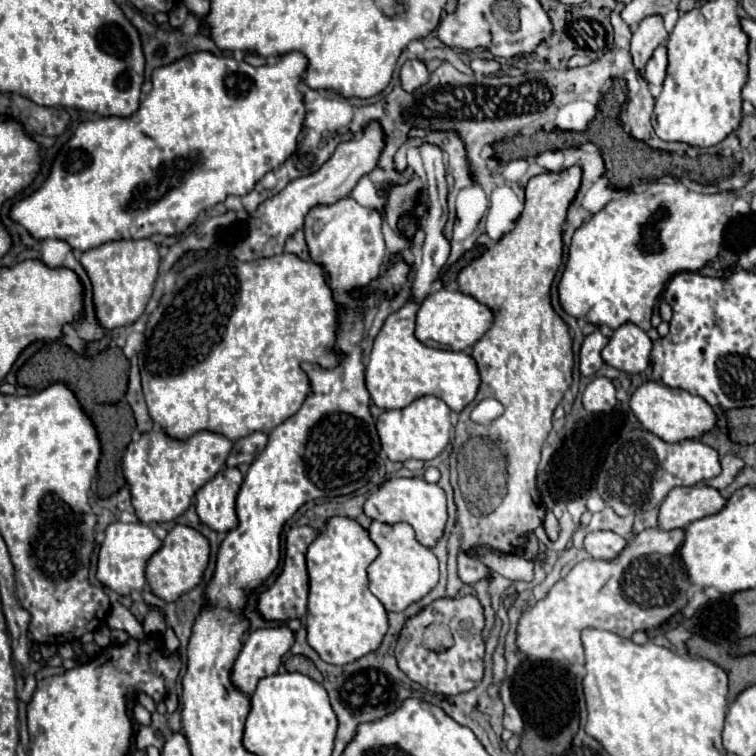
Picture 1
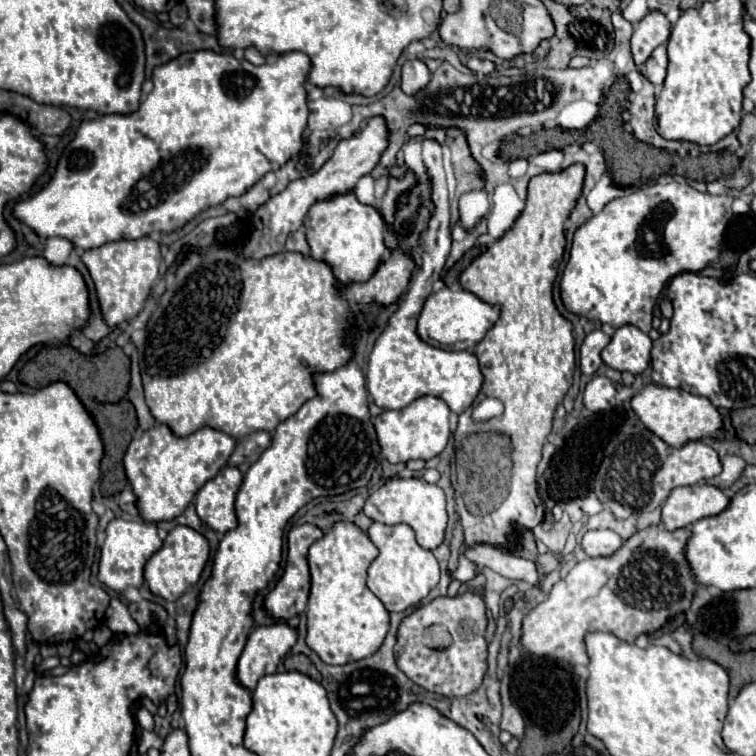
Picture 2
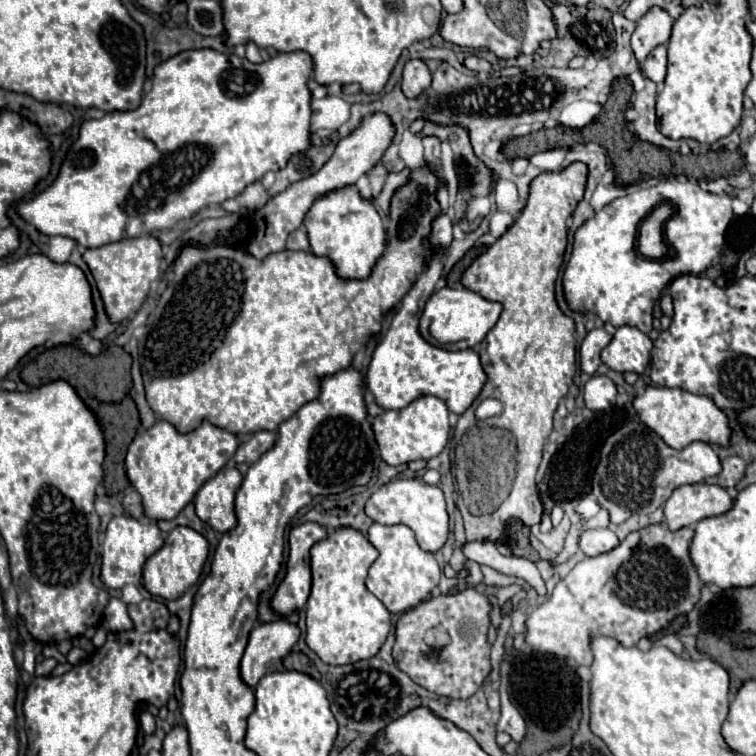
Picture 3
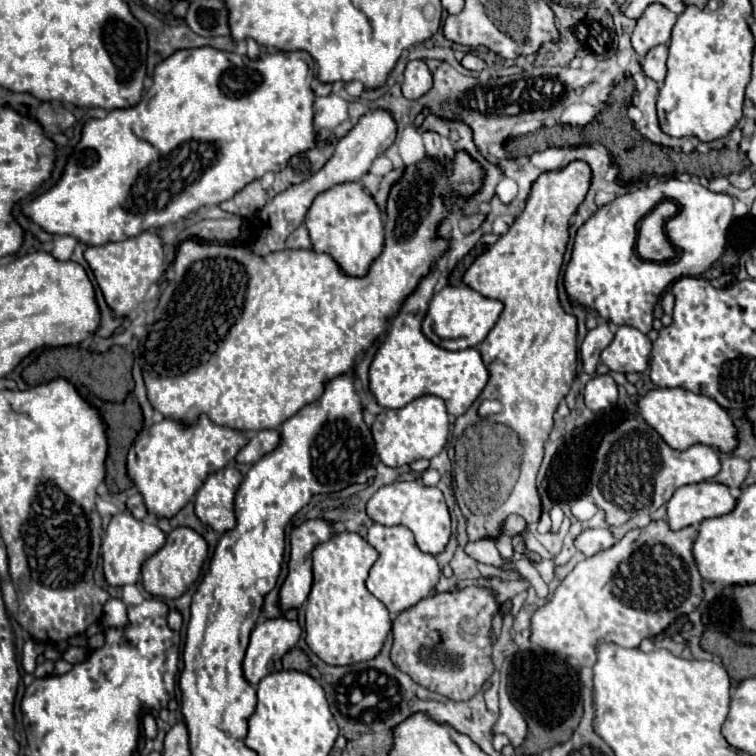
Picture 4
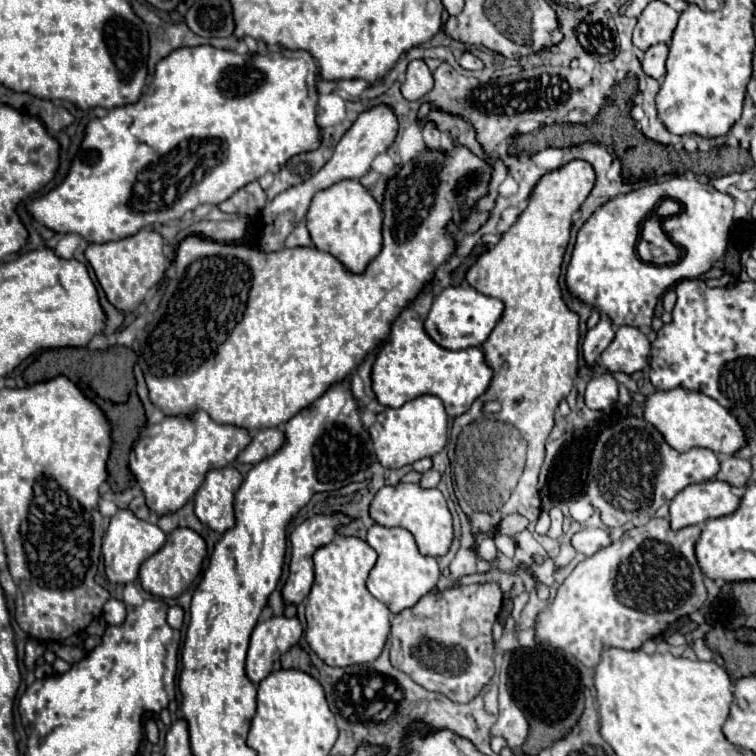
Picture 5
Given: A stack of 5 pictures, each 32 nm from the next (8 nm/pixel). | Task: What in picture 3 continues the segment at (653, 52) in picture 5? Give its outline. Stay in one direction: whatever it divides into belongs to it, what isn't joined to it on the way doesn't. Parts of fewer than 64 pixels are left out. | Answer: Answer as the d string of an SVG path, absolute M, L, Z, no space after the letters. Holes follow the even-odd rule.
M656 46L646 60L640 62L640 68L642 72L654 80L656 84L662 84L664 78L666 78L666 46Z

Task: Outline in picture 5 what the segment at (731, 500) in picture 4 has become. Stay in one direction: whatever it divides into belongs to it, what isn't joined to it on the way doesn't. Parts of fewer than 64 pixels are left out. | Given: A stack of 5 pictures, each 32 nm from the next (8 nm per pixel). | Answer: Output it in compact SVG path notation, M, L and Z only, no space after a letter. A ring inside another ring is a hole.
M708 480L692 484L680 492L670 504L670 524L674 530L692 524L704 524L706 520L734 514L740 506L740 496L732 492L732 486L722 480Z

